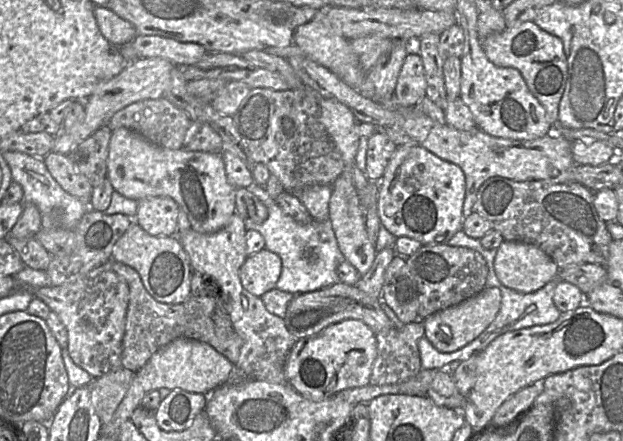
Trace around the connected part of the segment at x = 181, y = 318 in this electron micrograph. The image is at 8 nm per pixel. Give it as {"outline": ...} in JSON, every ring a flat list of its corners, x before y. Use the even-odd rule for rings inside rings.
{"outline":[[112,261,112,270,123,277,129,287,129,302,121,355,124,368,136,373,160,348,179,337,208,343,235,366,243,344,241,337,234,331,228,338,220,338,216,334,214,322,192,296,181,304,161,303,147,292,135,269,123,263]]}

